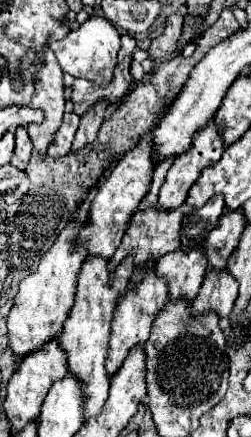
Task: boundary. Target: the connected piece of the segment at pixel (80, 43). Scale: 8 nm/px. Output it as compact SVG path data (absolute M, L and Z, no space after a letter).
M90 17L86 23L82 23L78 29L70 31L64 39L50 41L50 49L54 51L60 67L64 73L72 77L82 77L88 79L100 87L108 85L114 77L114 67L116 67L116 53L120 49L120 33L116 27L104 19L104 17Z

